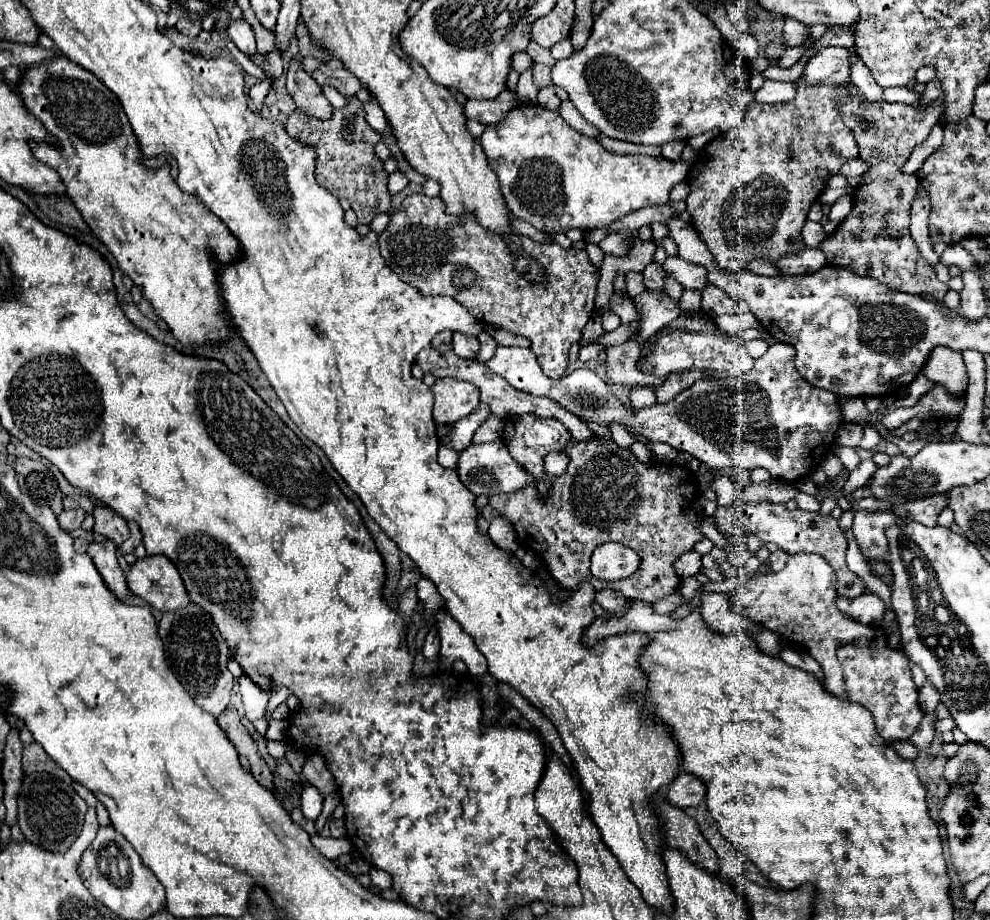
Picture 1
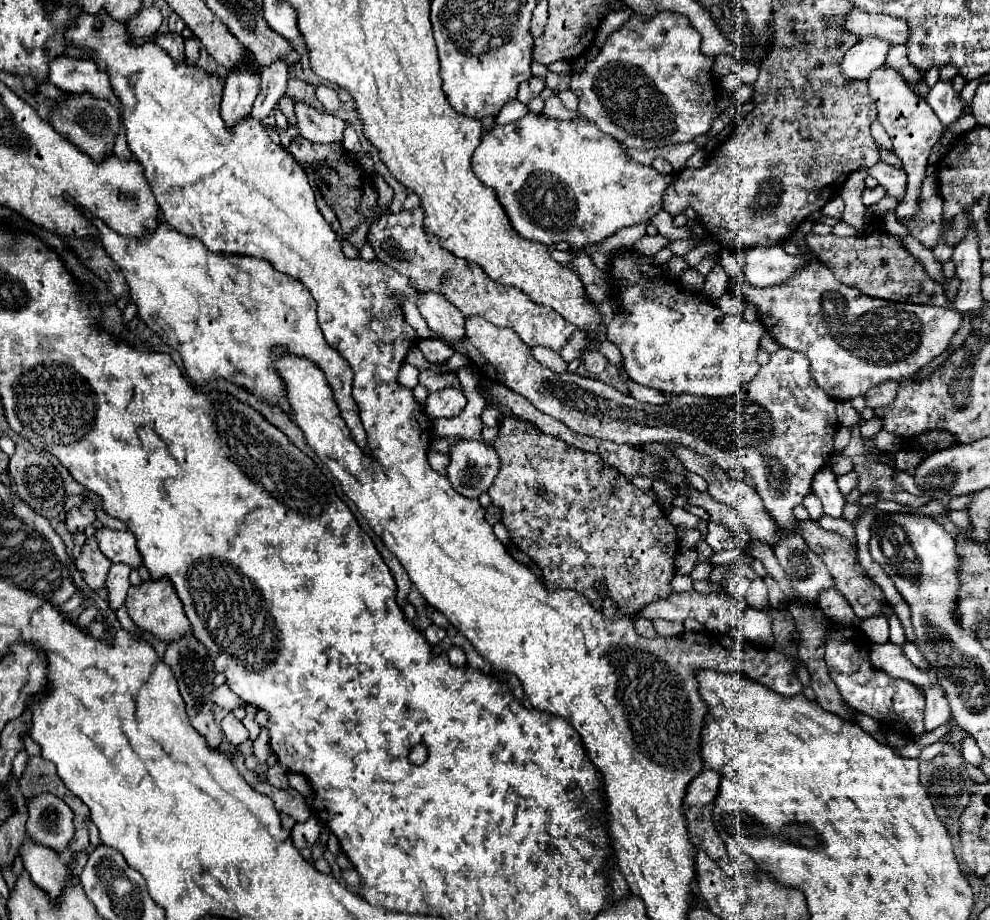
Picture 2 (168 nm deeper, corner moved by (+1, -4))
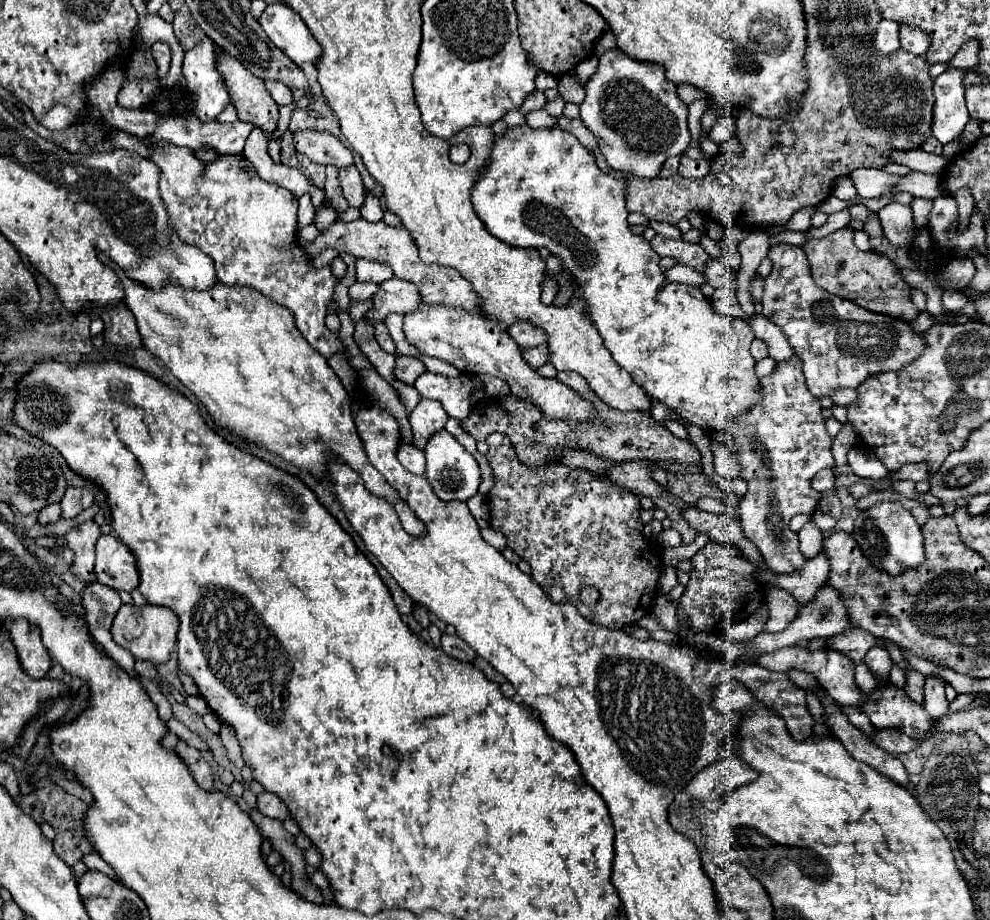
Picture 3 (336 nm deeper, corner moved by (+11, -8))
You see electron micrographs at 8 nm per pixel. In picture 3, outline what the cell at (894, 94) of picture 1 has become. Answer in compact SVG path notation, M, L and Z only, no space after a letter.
M952 68L934 80L936 104L932 132L934 138L942 144L956 140L970 118L964 104L964 76L966 70Z

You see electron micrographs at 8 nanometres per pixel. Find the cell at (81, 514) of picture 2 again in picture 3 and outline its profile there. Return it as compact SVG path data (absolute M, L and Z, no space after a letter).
M68 486L64 498L62 498L62 518L70 520L70 518L76 518L82 510L90 508L94 502L94 496L90 494L90 490L86 488L74 488L74 486Z

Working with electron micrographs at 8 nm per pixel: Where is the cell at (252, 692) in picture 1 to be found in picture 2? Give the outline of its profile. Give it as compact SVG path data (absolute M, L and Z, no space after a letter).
M228 714L226 718L220 722L220 726L222 730L224 730L228 742L234 744L234 746L236 746L236 744L242 744L242 740L248 738L248 730L244 728L242 720L238 720L234 714Z

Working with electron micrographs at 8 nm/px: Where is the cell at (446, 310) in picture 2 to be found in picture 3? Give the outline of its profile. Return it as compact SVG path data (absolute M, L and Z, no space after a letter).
M394 276L380 284L378 292L372 296L372 304L374 308L366 318L370 324L384 320L390 312L406 314L408 310L416 310L416 306L420 306L420 294L416 294L416 286Z

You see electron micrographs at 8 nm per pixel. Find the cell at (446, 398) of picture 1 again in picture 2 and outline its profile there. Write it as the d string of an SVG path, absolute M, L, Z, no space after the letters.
M444 388L432 392L426 400L426 414L432 418L452 418L458 416L466 406L466 398L460 388Z

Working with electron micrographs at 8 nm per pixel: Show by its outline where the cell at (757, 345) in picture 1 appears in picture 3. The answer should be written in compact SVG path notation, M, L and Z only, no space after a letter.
M770 356L764 358L764 360L760 360L760 362L756 364L756 374L758 374L758 378L770 376L774 370L776 370L776 362L774 362Z

